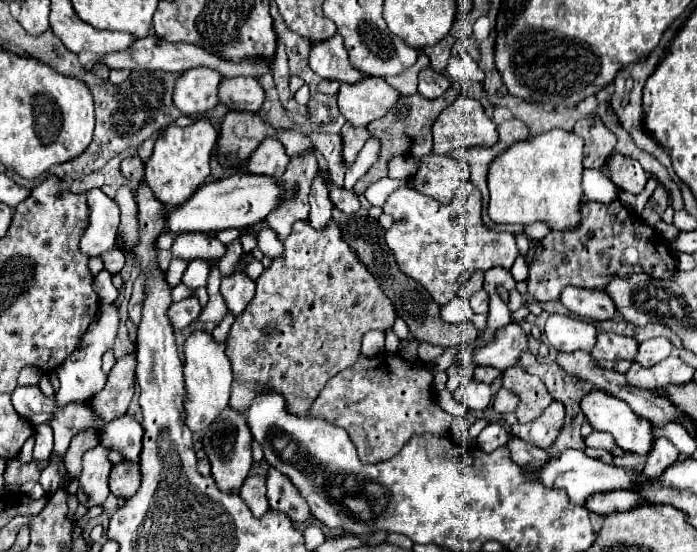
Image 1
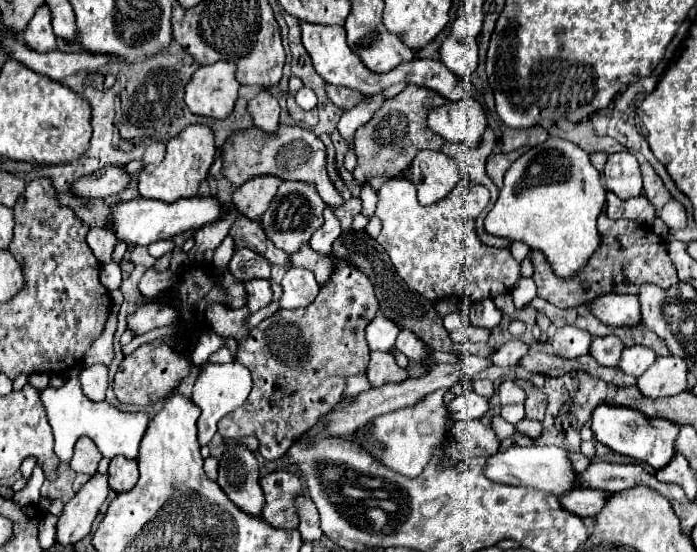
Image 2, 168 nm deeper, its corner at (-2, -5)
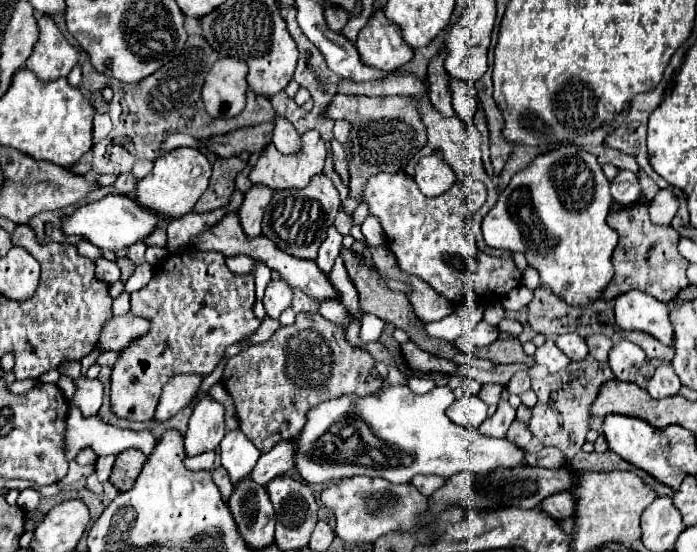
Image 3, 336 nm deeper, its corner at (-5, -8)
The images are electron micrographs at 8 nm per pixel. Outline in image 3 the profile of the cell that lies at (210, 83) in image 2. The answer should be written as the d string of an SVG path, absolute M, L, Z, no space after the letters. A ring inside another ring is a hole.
M220 58L214 64L202 88L202 100L210 116L234 118L242 112L246 104L246 90L248 90L246 74L248 74L248 66L244 60Z

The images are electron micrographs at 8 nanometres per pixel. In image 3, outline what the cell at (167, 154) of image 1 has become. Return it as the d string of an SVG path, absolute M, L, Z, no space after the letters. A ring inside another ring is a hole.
M176 148L164 156L160 156L154 162L154 168L148 176L138 180L136 184L136 202L150 210L156 212L164 218L180 218L188 214L198 198L204 194L208 188L208 180L212 174L212 164L208 158L198 150L198 148Z

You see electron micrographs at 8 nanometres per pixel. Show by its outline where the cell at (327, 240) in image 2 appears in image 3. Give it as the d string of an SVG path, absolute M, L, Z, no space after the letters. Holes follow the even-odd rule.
M332 226L330 232L328 232L328 238L326 238L326 242L320 246L320 252L318 252L318 258L316 258L316 264L318 264L318 268L320 268L324 274L328 274L328 272L332 270L334 260L338 258L340 250L342 250L342 236L340 236L340 232Z

